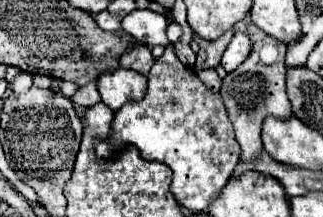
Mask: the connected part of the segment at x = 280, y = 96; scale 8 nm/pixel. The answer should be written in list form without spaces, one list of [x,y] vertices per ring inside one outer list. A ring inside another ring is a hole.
[[[251,20],[247,22],[247,34],[251,36],[253,48],[251,54],[247,56],[247,60],[233,70],[231,74],[225,76],[223,86],[221,86],[221,96],[223,102],[227,106],[229,112],[229,120],[235,126],[235,134],[237,134],[237,142],[241,144],[241,158],[243,160],[253,160],[259,156],[259,152],[263,150],[263,142],[261,142],[261,124],[267,116],[275,116],[275,118],[289,118],[291,116],[291,104],[287,100],[285,94],[285,44],[267,36],[263,30],[259,30]],[[265,46],[275,46],[277,48],[277,60],[273,64],[265,64],[261,62],[259,52]]]

